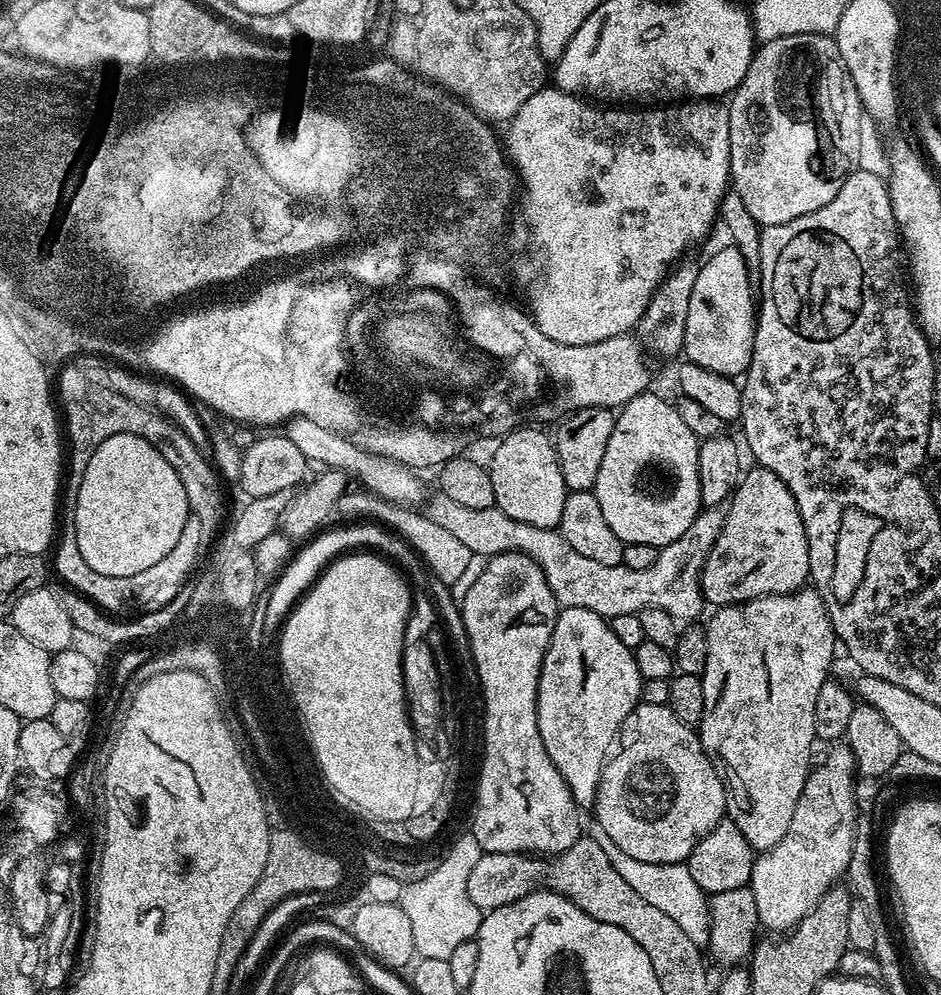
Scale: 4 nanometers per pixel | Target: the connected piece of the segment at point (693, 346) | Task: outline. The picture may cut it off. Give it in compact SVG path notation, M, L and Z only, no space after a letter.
M733 246L718 249L705 264L699 265L691 291L683 349L687 363L714 370L714 374L743 377L754 350L757 319L754 290L746 274L742 254Z

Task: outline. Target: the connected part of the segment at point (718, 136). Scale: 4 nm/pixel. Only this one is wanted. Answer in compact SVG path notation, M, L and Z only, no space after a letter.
M545 86L522 102L519 110L507 121L506 128L508 133L502 136L502 144L512 168L520 177L524 216L528 219L524 219L526 227L533 237L544 236L544 277L528 288L527 307L533 323L542 334L566 346L586 346L631 333L653 294L664 282L665 275L687 253L684 251L691 244L706 239L712 223L717 223L720 203L730 188L730 114L727 103L716 98L688 98L667 106L601 106L561 88Z

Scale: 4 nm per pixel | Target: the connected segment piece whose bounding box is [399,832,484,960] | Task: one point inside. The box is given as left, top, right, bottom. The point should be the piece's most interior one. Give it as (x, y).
(439, 908)

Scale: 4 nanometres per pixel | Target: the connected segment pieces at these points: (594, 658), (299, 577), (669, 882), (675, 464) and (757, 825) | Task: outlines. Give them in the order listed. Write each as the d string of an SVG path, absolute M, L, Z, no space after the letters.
M565 608L557 615L544 661L540 664L536 717L542 746L546 746L546 754L550 754L550 762L554 762L558 774L566 778L566 786L570 786L572 801L577 806L595 805L600 775L617 743L620 728L641 703L641 683L632 649L622 646L605 617L585 608Z
M352 522L349 523L349 525L348 536L342 529L332 528L329 532L321 531L315 538L309 539L307 543L303 545L305 548L302 549L301 552L299 549L299 551L295 553L294 558L287 563L287 567L279 573L276 581L280 581L278 581L273 588L270 588L270 594L274 598L272 601L274 610L267 615L266 619L270 621L272 625L278 628L283 625L294 605L303 597L304 593L316 583L324 569L327 568L333 560L345 555L347 548L344 547L346 547L347 544L352 547L349 548L352 550L375 550L380 554L388 554L384 552L405 551L406 545L403 540L393 535L389 529L375 522Z
M591 819L584 828L587 839L592 840L601 847L606 858L610 861L610 866L614 867L619 875L650 906L657 907L662 914L667 914L674 922L678 923L686 933L686 938L695 945L705 947L709 940L709 897L701 890L697 882L690 875L687 863L652 863L639 861L628 854L623 853L609 837L602 824L595 819Z
M649 390L643 392L641 396L635 396L631 402L615 413L614 430L610 430L610 442L606 442L606 454L602 454L602 466L598 466L598 478L594 491L598 498L598 506L602 506L602 515L606 517L606 523L609 524L610 530L614 530L614 534L618 534L618 538L623 544L646 542L646 546L662 549L670 542L674 542L674 538L682 538L682 533L689 528L690 522L694 522L694 518L700 513L702 507L700 503L700 483L698 482L700 440L686 427L686 422L682 422L682 418L678 418L675 403L669 402L667 404L662 397L655 396L654 392Z
M805 586L799 592L774 594L773 596L759 596L753 600L746 600L742 604L726 604L715 609L716 612L706 623L706 666L702 677L702 694L706 698L704 713L698 725L698 735L704 753L710 758L714 770L720 775L724 783L724 807L727 819L742 830L742 838L750 842L750 846L757 853L768 852L780 841L782 834L790 826L790 818L794 818L794 806L798 806L798 798L804 789L804 783L810 771L812 760L812 744L817 743L814 730L814 702L818 702L818 690L822 690L824 681L829 679L832 668L832 655L838 652L836 632L830 622L830 614L816 593L815 588Z

